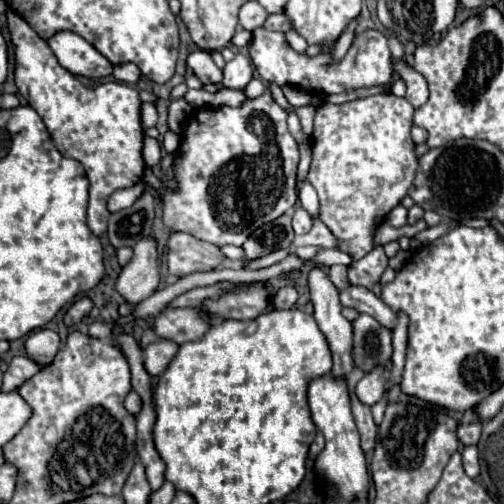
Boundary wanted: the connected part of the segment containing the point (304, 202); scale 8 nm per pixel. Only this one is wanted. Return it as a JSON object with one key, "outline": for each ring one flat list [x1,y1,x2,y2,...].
{"outline":[[303,183,299,189,299,201,301,207,311,215,311,217,319,217,319,199,315,189,309,183]]}

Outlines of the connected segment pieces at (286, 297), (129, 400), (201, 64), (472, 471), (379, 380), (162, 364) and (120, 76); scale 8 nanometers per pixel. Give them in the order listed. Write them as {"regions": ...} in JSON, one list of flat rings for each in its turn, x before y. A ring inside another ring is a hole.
{"regions":[[[287,285,283,289,279,289,275,295,273,295,273,305,277,309,291,309,299,299,299,293,293,285]],[[129,391,127,397,125,397,125,407,127,407,127,411,133,413,133,415,137,415,137,413,141,411,141,405,143,405,141,397,139,397,135,391]],[[195,49,187,57,187,67,197,75,201,83,221,83,223,73,221,69,213,63,211,55,203,49]],[[475,445,465,447,461,455,463,455,463,469,465,469,465,473,467,473,471,479,475,479,475,477,479,475,479,457,477,457,477,447,475,447]],[[377,367,371,373,367,373,355,387,355,395,365,405,375,405,383,397,383,385,385,385,385,369]],[[161,339,161,341,155,341,151,345,147,345,147,349,143,351,145,355,145,369,149,375,161,375,165,371,165,367,169,365,169,361,175,357,179,345,173,343,173,341,167,341,167,339]],[[123,63,123,65,117,65,113,69,113,77,117,81,123,81,123,83,137,83,139,75,141,75,141,71,135,63]]]}

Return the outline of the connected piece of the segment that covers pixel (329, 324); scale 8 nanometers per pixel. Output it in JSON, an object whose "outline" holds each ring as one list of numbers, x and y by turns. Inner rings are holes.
{"outline":[[315,265,311,271,309,271,309,291,311,291,311,303,315,307,315,321,321,329,321,333,327,337,327,343,329,343,329,349,331,349,331,355,333,355,333,375,335,377,343,377,343,375,349,375,351,369,353,369,353,359,351,359,351,323,341,315,341,303,339,303,339,291,337,287,331,283,331,279,327,277,325,269]]}

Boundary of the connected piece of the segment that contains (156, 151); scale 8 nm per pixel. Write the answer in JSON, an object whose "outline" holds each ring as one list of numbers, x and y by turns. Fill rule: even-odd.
{"outline":[[145,137,145,147,143,147,143,159,149,167,155,167,159,161,161,161,161,147,159,147,159,141,157,139,151,139,151,137]]}

